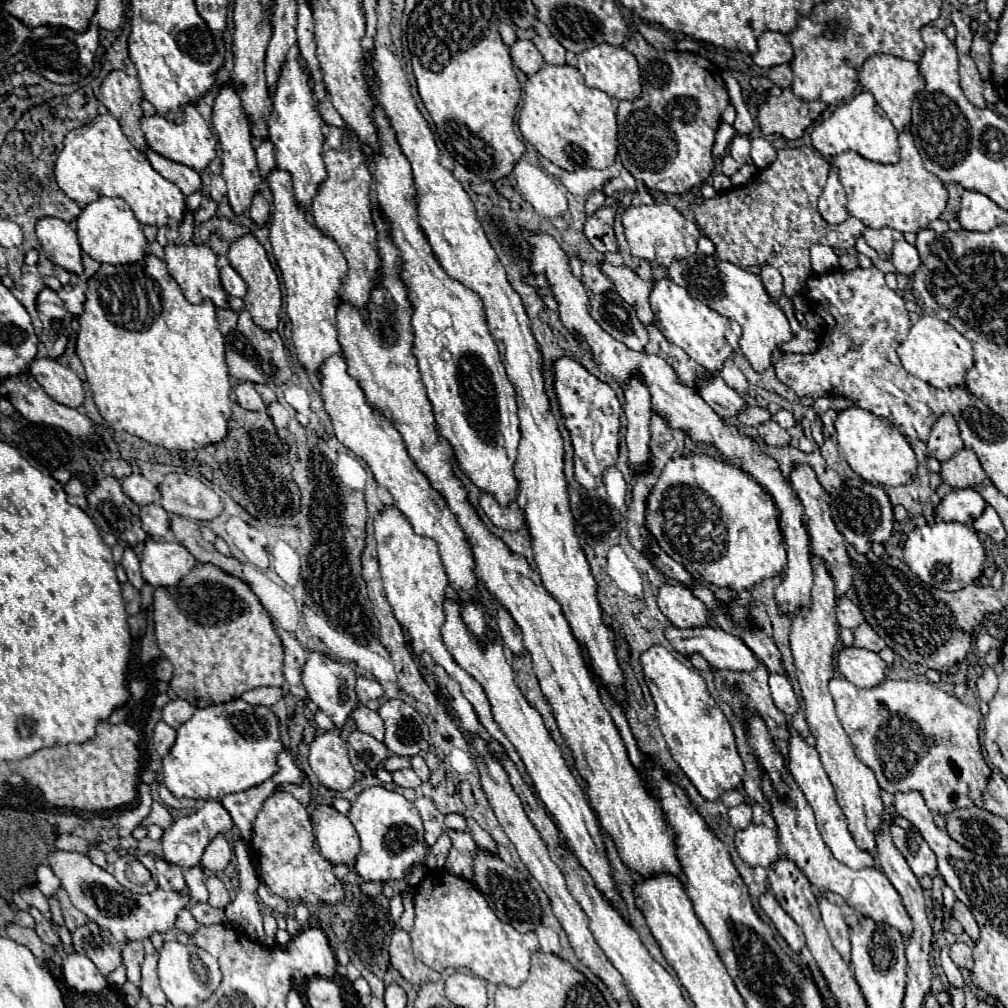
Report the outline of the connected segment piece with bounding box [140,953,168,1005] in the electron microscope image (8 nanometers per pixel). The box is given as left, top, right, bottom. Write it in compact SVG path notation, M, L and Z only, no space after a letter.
M158 953L146 955L146 961L142 965L142 987L140 987L140 991L142 991L142 995L146 995L150 999L152 1005L166 1005L168 999L158 985L156 963L158 963Z

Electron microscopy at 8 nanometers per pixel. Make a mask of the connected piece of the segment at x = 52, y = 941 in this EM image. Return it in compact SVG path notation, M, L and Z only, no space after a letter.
M30 907L30 915L32 915L34 921L36 921L34 931L38 933L38 937L40 937L44 943L48 943L48 945L58 945L58 943L60 943L60 937L58 937L56 931L52 929L52 923L50 923L36 907Z

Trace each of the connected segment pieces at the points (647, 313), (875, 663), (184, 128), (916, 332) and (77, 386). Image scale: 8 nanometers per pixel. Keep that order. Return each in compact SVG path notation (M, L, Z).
M602 263L600 269L610 277L610 281L612 281L614 287L616 287L616 293L618 293L626 303L634 305L638 319L640 319L644 325L654 323L654 313L652 313L650 303L648 303L648 295L650 295L648 285L646 285L632 269L628 269L626 265L614 267L614 265L610 265L610 263Z
M842 647L836 653L836 665L838 671L858 687L876 687L886 679L886 663L878 657L878 653L868 649Z
M188 105L184 109L184 121L182 123L170 123L160 115L144 117L142 119L142 131L144 131L148 147L152 151L156 151L158 155L162 155L170 161L192 167L194 171L202 171L216 157L216 139L210 131L208 123L202 119L202 115L196 111L194 105Z
M922 315L920 321L910 327L906 341L898 347L898 357L904 369L938 389L952 389L964 383L966 371L974 363L972 353L972 343L966 337L962 337L950 323L930 315Z
M40 357L34 359L34 363L30 365L30 373L56 403L74 409L78 409L84 403L82 381L70 367L48 357Z

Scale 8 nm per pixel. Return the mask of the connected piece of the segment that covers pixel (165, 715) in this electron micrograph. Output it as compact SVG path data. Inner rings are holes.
M172 699L162 709L162 721L166 721L170 727L178 729L182 723L186 723L194 713L194 707L184 699Z

